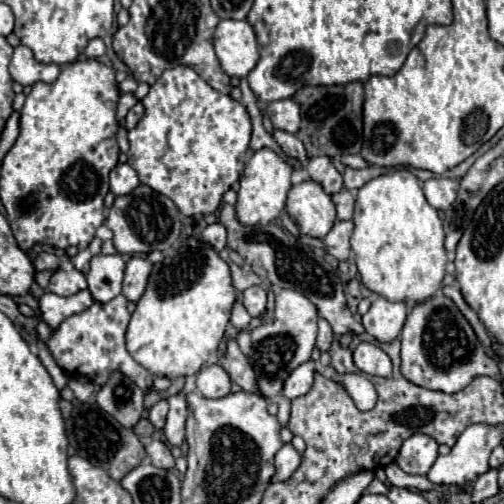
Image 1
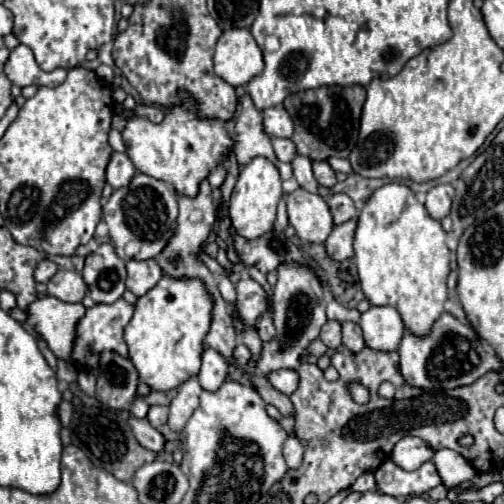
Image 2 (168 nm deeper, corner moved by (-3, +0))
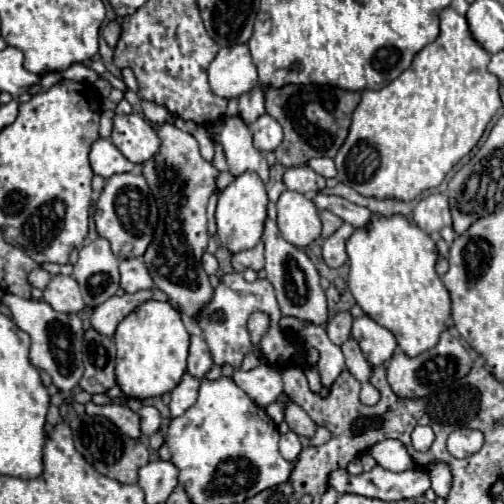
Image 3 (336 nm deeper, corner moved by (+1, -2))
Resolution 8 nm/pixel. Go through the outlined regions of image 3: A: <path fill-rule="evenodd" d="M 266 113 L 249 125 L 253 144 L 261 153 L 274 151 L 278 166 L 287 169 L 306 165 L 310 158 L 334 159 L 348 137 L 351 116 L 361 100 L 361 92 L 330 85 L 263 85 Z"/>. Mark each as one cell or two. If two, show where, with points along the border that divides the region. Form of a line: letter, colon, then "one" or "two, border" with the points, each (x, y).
A: two, border (265, 113), (270, 115), (279, 124), (282, 131), (281, 141), (272, 150)

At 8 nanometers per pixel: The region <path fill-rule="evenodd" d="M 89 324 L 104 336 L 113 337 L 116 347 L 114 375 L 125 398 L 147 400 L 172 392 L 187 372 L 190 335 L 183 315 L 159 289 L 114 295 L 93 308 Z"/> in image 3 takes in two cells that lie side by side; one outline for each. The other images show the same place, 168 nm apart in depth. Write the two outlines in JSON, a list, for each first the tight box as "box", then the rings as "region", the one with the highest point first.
[{"box":[89,289,169,337],"region":[[[145,289],[123,296],[114,295],[104,304],[93,308],[89,324],[104,336],[113,337],[116,327],[132,310],[148,300],[169,301],[169,297],[159,289]]]},{"box":[113,300,190,400],"region":[[[148,300],[121,320],[113,334],[116,347],[114,375],[125,398],[147,400],[172,392],[187,372],[190,335],[183,315],[171,301]]]}]

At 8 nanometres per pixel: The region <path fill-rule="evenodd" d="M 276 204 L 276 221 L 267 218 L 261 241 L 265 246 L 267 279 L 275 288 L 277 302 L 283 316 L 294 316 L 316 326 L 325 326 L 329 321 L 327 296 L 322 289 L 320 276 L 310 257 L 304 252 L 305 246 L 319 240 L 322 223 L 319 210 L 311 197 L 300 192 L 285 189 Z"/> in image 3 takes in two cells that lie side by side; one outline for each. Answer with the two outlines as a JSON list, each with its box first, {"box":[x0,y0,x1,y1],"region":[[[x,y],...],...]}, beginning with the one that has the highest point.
[{"box":[275,189,322,249],"region":[[[285,189],[275,204],[277,226],[287,242],[304,249],[312,241],[319,240],[322,223],[311,197]]]},{"box":[261,218,329,326],"region":[[[267,218],[261,241],[265,246],[265,266],[267,279],[275,288],[277,302],[283,316],[294,316],[316,326],[325,326],[329,321],[327,296],[322,289],[316,266],[303,249],[287,242],[275,220]]]}]

